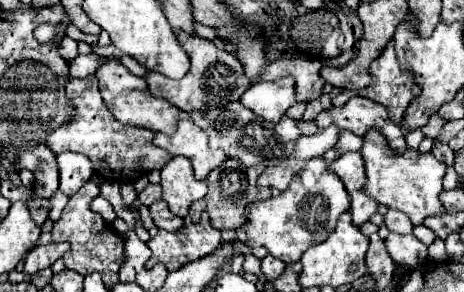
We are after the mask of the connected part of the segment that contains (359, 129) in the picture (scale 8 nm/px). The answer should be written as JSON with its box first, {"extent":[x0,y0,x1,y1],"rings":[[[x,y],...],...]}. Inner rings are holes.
{"extent":[314,96,406,152],"rings":[[[352,96],[340,108],[332,106],[328,110],[322,110],[314,122],[318,128],[326,128],[334,122],[338,128],[350,130],[358,136],[364,136],[368,130],[378,128],[388,138],[392,150],[404,152],[404,148],[406,148],[404,134],[402,134],[400,126],[390,120],[388,110],[364,96]]]}

